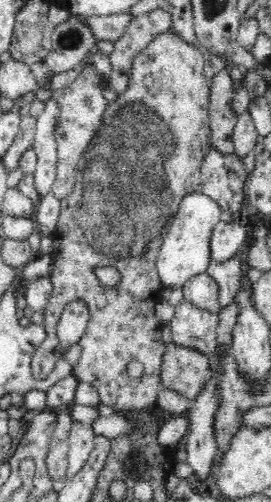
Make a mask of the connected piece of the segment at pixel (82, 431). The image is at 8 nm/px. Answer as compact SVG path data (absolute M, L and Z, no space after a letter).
M74 421L68 436L68 469L66 478L78 473L94 447L95 433L91 425Z

